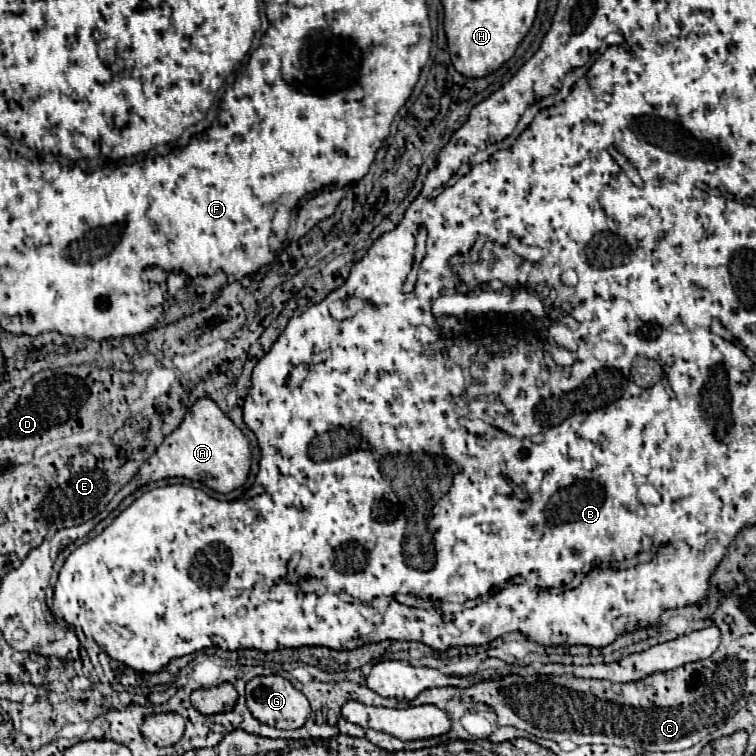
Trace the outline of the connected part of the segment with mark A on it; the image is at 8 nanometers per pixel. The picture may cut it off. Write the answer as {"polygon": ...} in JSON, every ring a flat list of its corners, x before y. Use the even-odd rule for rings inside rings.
{"polygon":[[201,398,185,414,177,430,165,436,157,452,145,460,137,476,123,488,135,492,147,482,157,482,163,478,189,478,207,484,211,490,227,494,245,484,251,468,251,448,243,432,219,410,211,398],[227,468,227,470,225,470]]}

